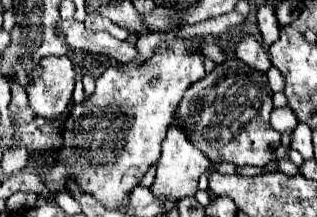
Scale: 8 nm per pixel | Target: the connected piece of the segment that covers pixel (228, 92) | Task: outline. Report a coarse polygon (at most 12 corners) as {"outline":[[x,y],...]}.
{"outline":[[239,58],[185,90],[191,142],[213,162],[265,166],[269,124],[265,74]]}

